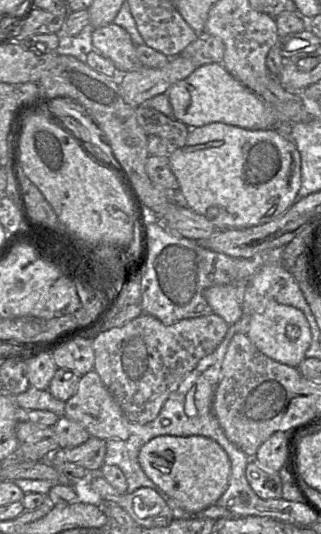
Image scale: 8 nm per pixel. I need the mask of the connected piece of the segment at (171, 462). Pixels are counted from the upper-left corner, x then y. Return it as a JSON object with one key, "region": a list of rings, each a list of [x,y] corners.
{"region":[[[162,435],[151,439],[139,451],[138,461],[150,480],[172,497],[184,510],[196,514],[216,505],[228,488],[231,462],[216,441],[200,435]]]}

